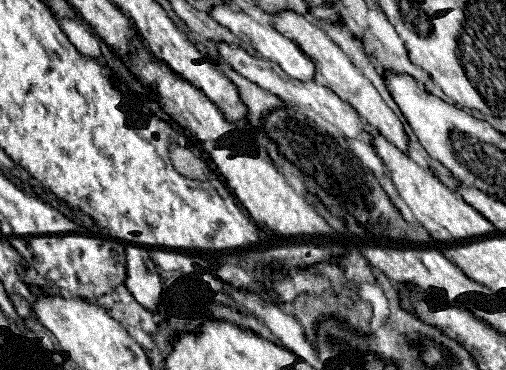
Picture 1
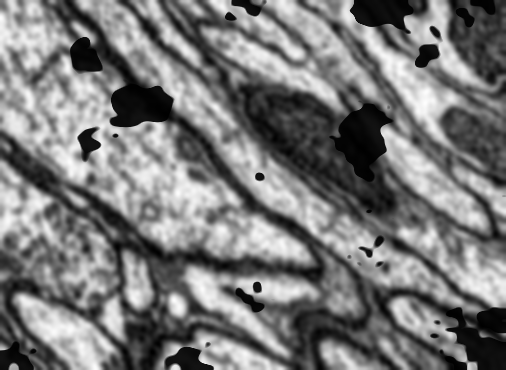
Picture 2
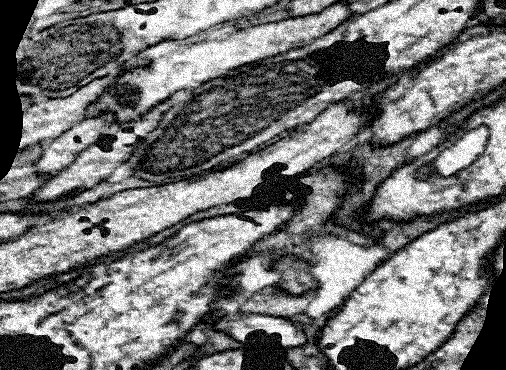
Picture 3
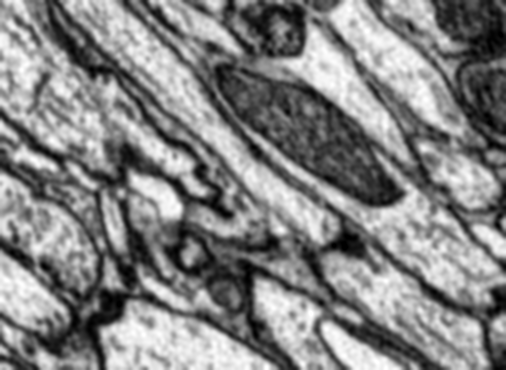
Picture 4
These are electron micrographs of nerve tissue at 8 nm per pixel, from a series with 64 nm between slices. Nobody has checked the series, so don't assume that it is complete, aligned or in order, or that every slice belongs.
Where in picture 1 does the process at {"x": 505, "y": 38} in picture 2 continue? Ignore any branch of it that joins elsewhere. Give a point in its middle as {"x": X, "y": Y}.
{"x": 481, "y": 49}

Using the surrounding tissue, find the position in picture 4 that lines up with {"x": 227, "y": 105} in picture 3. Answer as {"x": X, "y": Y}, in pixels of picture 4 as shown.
{"x": 316, "y": 129}

